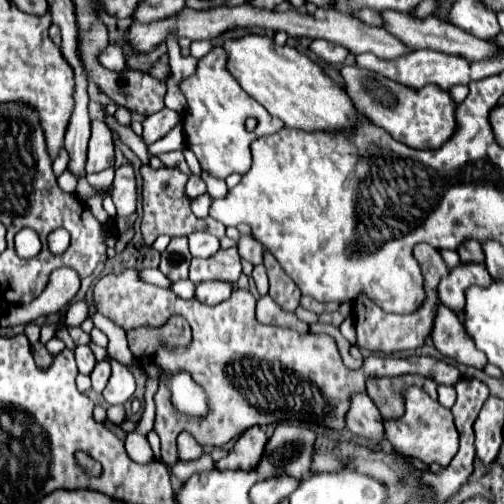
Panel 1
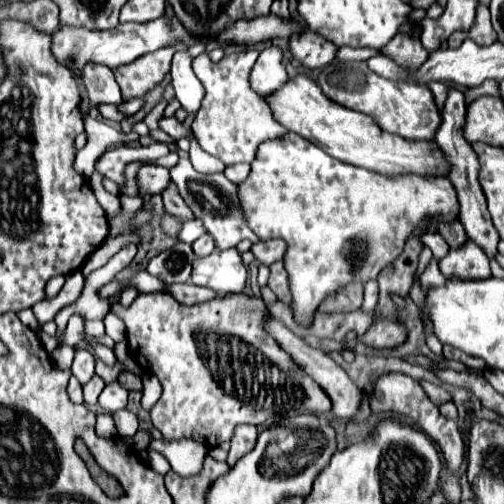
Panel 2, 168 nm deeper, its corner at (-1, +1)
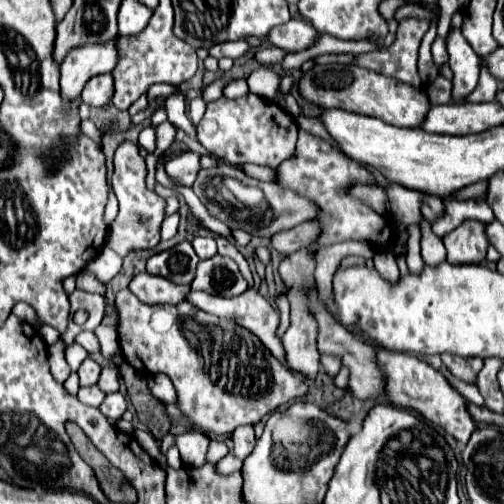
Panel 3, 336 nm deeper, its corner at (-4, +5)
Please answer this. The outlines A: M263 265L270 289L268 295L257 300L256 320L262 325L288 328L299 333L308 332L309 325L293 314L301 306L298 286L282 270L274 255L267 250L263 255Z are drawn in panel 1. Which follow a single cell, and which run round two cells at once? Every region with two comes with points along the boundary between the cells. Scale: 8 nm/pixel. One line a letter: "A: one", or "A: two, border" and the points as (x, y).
A: two, border (268, 295), (285, 311), (292, 313)

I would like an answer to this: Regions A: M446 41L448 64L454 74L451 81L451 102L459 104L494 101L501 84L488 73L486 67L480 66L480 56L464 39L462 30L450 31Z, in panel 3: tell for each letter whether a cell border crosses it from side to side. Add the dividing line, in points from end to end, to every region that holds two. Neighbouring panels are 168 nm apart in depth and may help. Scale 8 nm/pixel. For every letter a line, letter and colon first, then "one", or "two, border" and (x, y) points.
A: two, border (481, 67), (477, 77), (478, 80), (474, 89), (465, 98), (466, 101)

